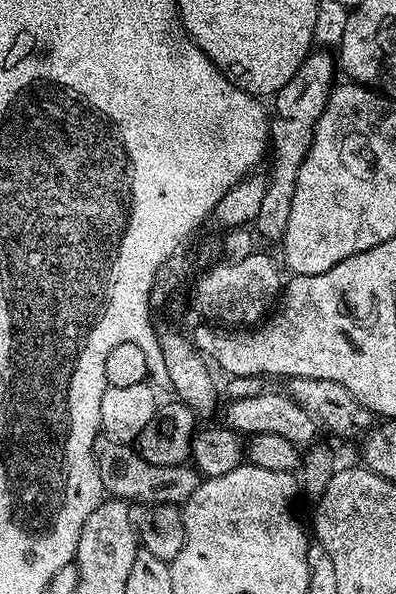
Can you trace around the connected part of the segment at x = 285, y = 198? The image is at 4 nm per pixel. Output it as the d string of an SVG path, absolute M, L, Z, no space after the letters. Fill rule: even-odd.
M315 49L300 64L300 68L296 72L296 76L292 76L292 80L288 84L284 84L284 88L273 95L274 114L269 119L270 137L269 145L274 150L274 168L271 174L268 174L266 183L266 191L264 192L264 200L260 200L260 212L256 219L257 233L263 234L266 238L274 238L281 240L286 235L288 228L288 216L292 213L292 196L296 192L296 180L300 176L300 164L304 164L304 160L308 156L308 152L312 148L312 140L316 132L316 124L320 120L320 116L324 112L324 108L330 99L330 92L336 85L334 79L334 66L336 70L336 58L333 53L327 52L325 49Z

